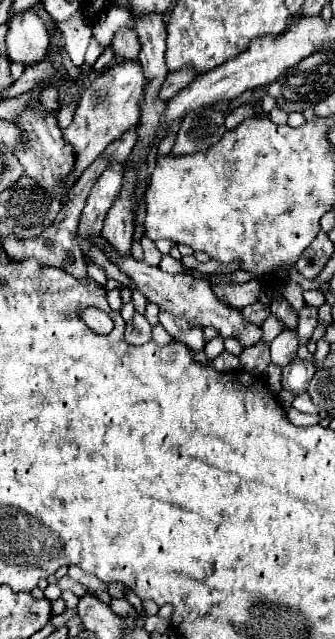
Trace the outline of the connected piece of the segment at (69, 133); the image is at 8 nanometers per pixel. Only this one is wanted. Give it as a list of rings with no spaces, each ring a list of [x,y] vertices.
[[[121,61],[111,65],[107,71],[99,73],[85,93],[81,95],[79,107],[73,115],[73,123],[63,131],[63,137],[67,143],[73,145],[75,149],[75,171],[69,175],[67,183],[75,183],[79,175],[95,161],[95,157],[113,141],[119,139],[127,129],[139,123],[141,115],[141,101],[145,97],[145,87],[147,87],[147,77],[141,67],[141,61]]]

